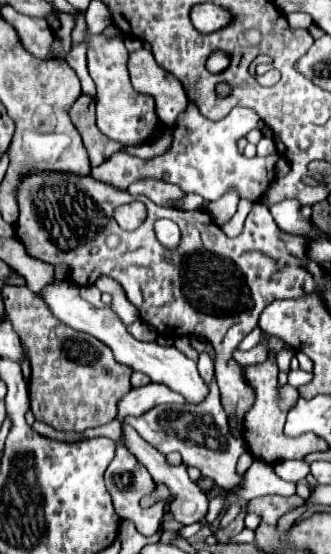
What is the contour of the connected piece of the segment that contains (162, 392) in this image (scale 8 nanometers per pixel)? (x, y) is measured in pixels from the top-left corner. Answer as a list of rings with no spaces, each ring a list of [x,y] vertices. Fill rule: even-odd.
[[[149,383],[139,389],[131,389],[127,395],[123,395],[117,403],[117,421],[125,421],[129,415],[137,417],[143,415],[145,411],[161,405],[161,403],[185,403],[185,397],[175,391],[171,391],[165,385],[159,383]]]

